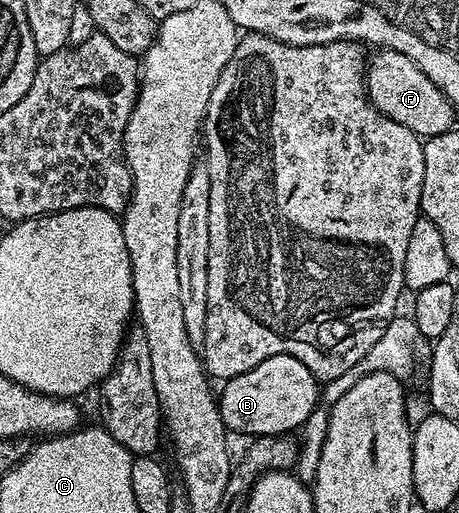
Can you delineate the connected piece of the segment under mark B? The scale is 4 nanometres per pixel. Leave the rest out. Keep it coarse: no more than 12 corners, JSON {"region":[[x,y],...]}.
{"region":[[275,354],[224,381],[226,429],[292,433],[319,408],[318,380]]}

